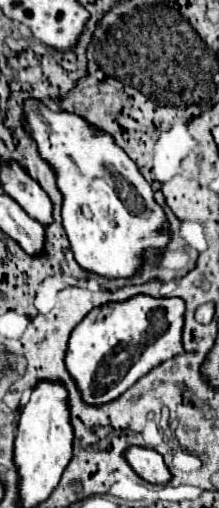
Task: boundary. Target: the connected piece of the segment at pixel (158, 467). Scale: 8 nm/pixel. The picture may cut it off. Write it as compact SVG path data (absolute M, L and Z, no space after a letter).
M130 447L126 451L126 461L130 467L148 483L168 483L172 479L170 469L164 463L164 457L154 449L144 447Z

